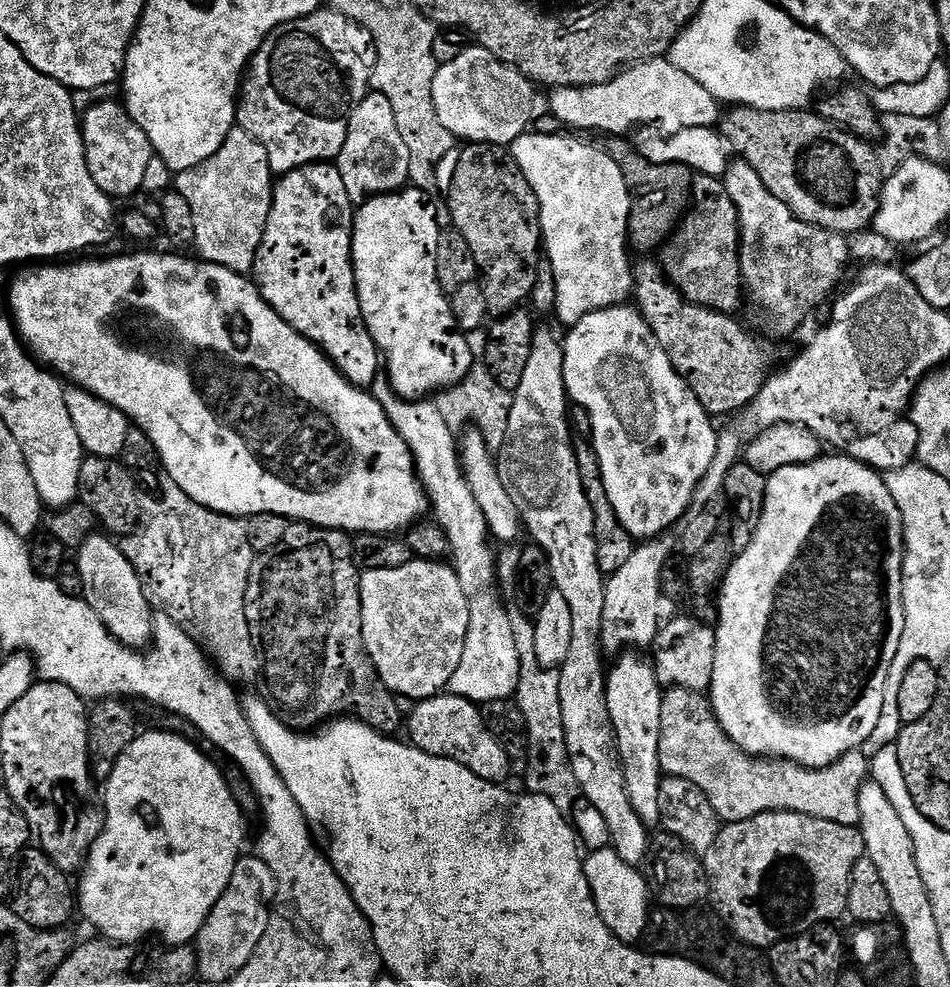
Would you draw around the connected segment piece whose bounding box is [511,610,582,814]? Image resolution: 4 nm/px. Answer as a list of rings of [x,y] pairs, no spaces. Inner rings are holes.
[[[519,610],[513,611],[511,617],[514,642],[520,659],[520,677],[514,703],[522,710],[528,731],[530,763],[523,769],[524,780],[528,783],[527,791],[534,796],[550,798],[550,802],[554,802],[558,810],[568,814],[576,807],[582,793],[578,786],[578,778],[574,778],[574,770],[568,764],[566,730],[562,726],[562,698],[558,694],[560,673],[551,668],[540,667],[538,658],[534,654],[535,623]]]

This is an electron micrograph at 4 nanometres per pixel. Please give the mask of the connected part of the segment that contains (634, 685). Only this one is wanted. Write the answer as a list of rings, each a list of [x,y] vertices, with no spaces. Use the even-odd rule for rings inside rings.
[[[628,650],[623,653],[615,661],[616,664],[611,665],[610,671],[607,673],[606,679],[608,682],[608,709],[610,710],[610,718],[612,719],[612,725],[616,731],[616,745],[620,751],[620,761],[624,767],[624,777],[626,778],[626,790],[630,794],[630,806],[634,806],[634,814],[638,814],[638,818],[642,818],[642,822],[649,826],[659,825],[660,822],[660,781],[662,779],[662,773],[660,770],[660,731],[662,730],[662,702],[664,701],[664,692],[662,691],[661,684],[656,677],[656,669],[653,667],[653,661],[646,658],[643,660],[643,655],[637,654],[635,651]]]

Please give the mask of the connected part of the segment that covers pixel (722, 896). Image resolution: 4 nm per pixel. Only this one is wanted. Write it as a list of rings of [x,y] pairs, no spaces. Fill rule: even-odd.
[[[767,812],[758,814],[752,820],[737,820],[723,825],[714,838],[714,846],[710,846],[708,852],[703,853],[704,869],[708,875],[708,895],[710,904],[713,904],[715,915],[721,921],[726,922],[726,928],[735,939],[741,944],[748,944],[752,948],[771,950],[774,945],[782,941],[798,936],[802,932],[811,932],[812,929],[827,925],[829,922],[836,922],[848,911],[848,891],[850,890],[850,878],[854,870],[854,862],[858,862],[866,855],[864,851],[864,836],[860,833],[859,827],[851,824],[839,824],[838,822],[826,822],[822,818],[810,818],[806,814],[797,812]]]

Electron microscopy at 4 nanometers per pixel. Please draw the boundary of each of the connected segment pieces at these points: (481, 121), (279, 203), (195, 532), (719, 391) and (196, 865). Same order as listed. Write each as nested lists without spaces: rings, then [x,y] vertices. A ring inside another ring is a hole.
[[[470,46],[458,54],[454,62],[437,67],[432,97],[434,110],[438,110],[438,122],[442,122],[442,126],[446,126],[452,136],[474,144],[511,146],[519,136],[529,131],[532,91],[532,81],[517,68],[494,58],[490,50]]]
[[[335,163],[307,164],[285,172],[275,181],[272,209],[256,251],[254,283],[262,298],[289,324],[315,344],[355,388],[371,389],[382,372],[382,357],[364,321],[352,269],[352,221],[354,202],[346,194],[342,174]]]
[[[166,474],[158,477],[158,486],[154,494],[149,495],[146,500],[146,511],[142,516],[142,527],[133,532],[131,536],[119,541],[120,549],[123,550],[124,556],[136,568],[138,578],[144,587],[144,593],[148,599],[148,603],[152,605],[157,613],[169,616],[176,625],[184,631],[198,647],[204,649],[205,656],[212,661],[213,665],[218,669],[221,676],[229,682],[235,682],[237,685],[248,684],[252,679],[260,676],[260,657],[256,654],[256,647],[252,641],[250,634],[250,626],[246,622],[246,606],[244,599],[246,598],[246,590],[248,589],[248,579],[250,578],[250,570],[252,569],[252,561],[254,553],[250,546],[250,538],[246,538],[247,519],[237,518],[234,516],[223,516],[220,512],[211,512],[206,506],[202,506],[198,502],[194,502],[194,498],[190,498],[182,489],[174,482],[174,478],[170,478]]]
[[[644,258],[641,264],[635,265],[632,283],[635,307],[650,326],[654,338],[658,338],[662,350],[666,350],[674,370],[694,390],[708,415],[719,418],[747,408],[777,367],[776,348],[772,345],[775,343],[764,338],[755,340],[731,315],[688,303],[668,283],[663,267],[652,258]]]
[[[144,732],[137,735],[133,744],[118,758],[114,770],[108,775],[104,796],[102,792],[102,811],[104,828],[100,831],[92,847],[89,848],[84,861],[82,875],[78,880],[78,908],[84,911],[84,916],[101,932],[101,937],[118,945],[132,946],[135,940],[143,936],[152,936],[160,932],[160,936],[168,946],[188,946],[196,940],[207,916],[214,910],[215,904],[227,890],[231,875],[234,874],[235,863],[242,857],[244,848],[244,816],[240,813],[240,804],[232,797],[232,788],[224,781],[220,768],[212,760],[207,760],[194,745],[172,732]]]

